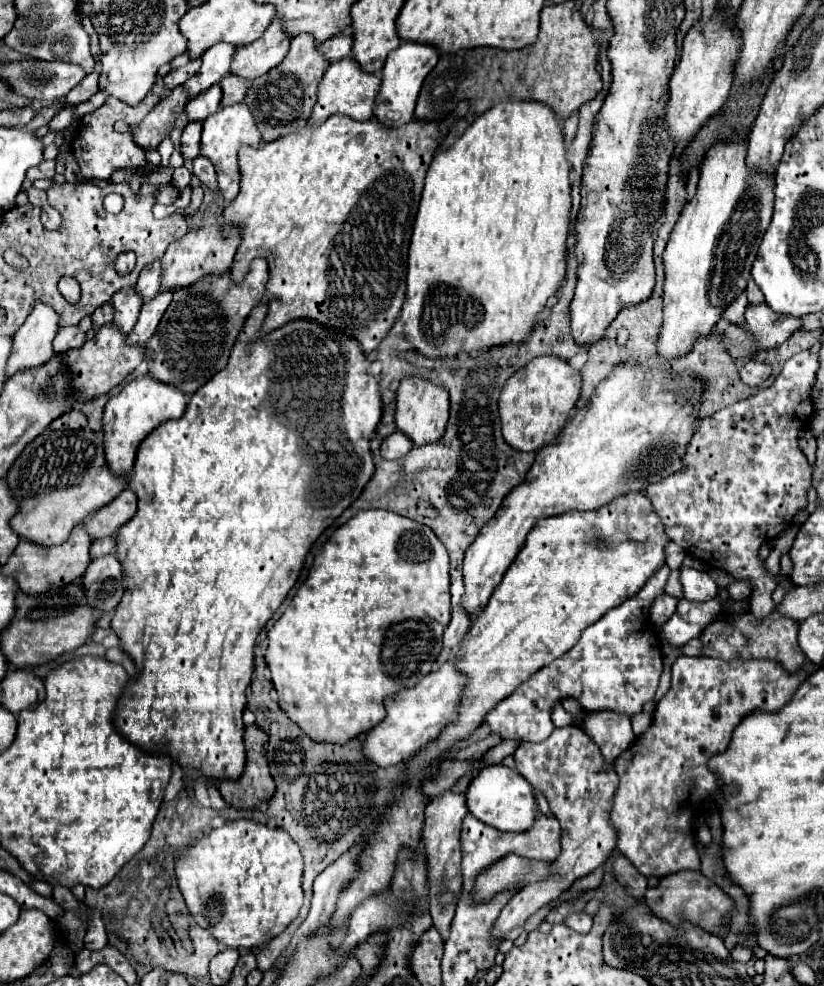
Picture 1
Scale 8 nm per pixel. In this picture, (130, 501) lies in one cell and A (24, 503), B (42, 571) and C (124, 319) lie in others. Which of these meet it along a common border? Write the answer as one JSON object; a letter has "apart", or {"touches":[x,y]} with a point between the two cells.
{"A":{"touches":[104,505]},"B":{"touches":[86,531]},"C":"apart"}

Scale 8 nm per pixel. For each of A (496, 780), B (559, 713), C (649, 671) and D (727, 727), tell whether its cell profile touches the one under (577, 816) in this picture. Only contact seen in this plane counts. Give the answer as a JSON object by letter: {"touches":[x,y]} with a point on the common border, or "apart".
{"A":{"touches":[523,777]},"B":{"touches":[563,726]},"C":{"touches":[539,741]},"D":{"touches":[612,807]}}

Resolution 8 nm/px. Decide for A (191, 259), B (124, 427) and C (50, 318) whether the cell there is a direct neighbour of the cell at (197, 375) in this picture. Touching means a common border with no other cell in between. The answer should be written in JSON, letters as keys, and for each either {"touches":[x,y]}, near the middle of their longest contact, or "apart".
{"A":{"touches":[200,279]},"B":{"touches":[167,383]},"C":"apart"}

